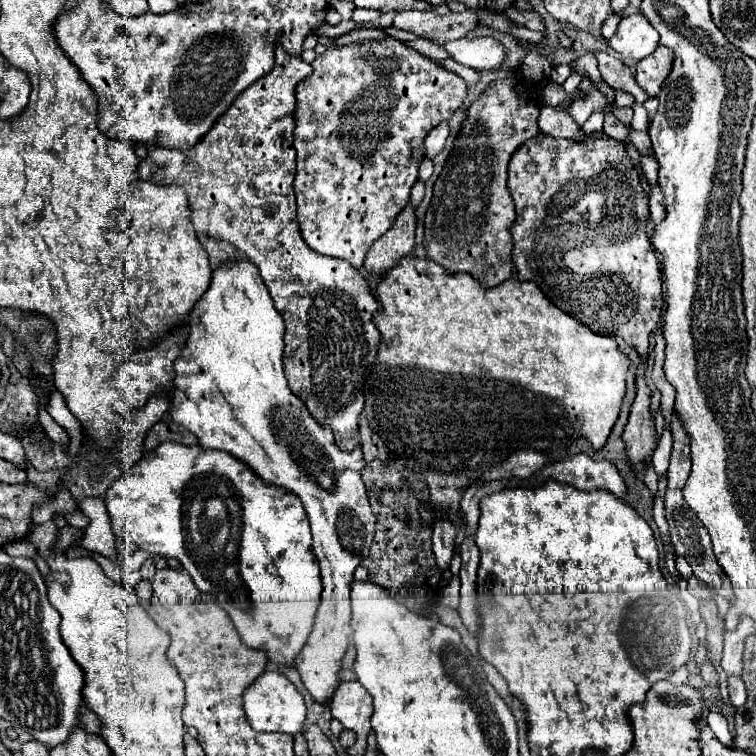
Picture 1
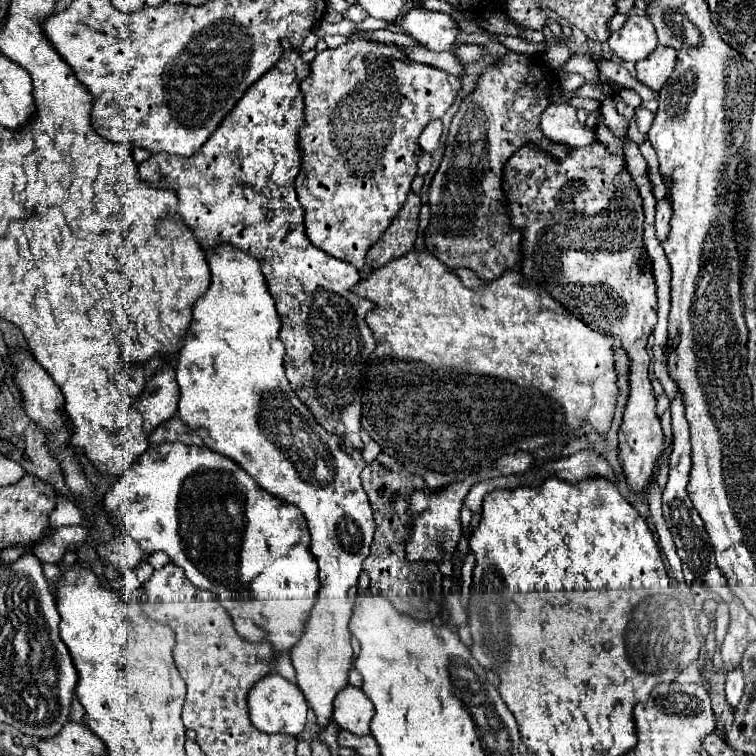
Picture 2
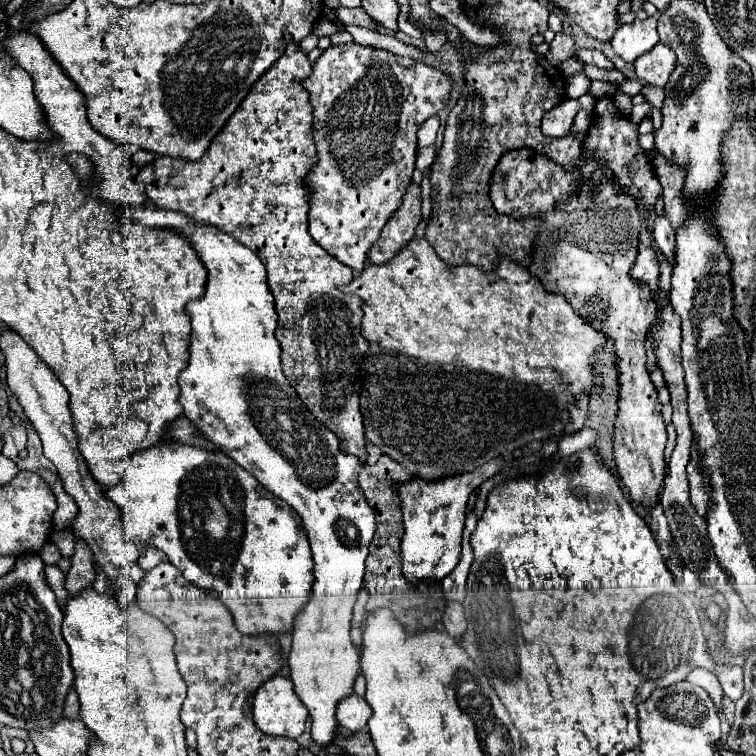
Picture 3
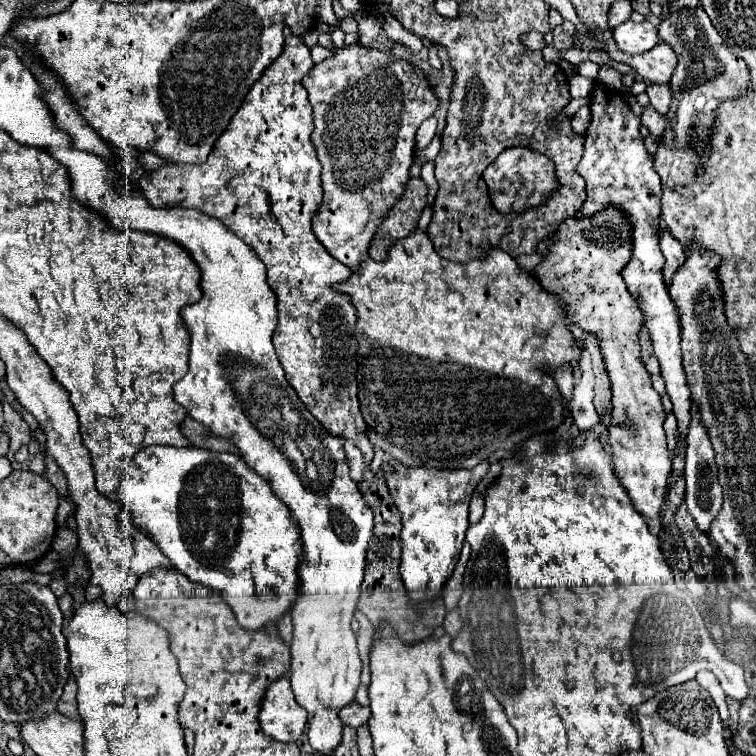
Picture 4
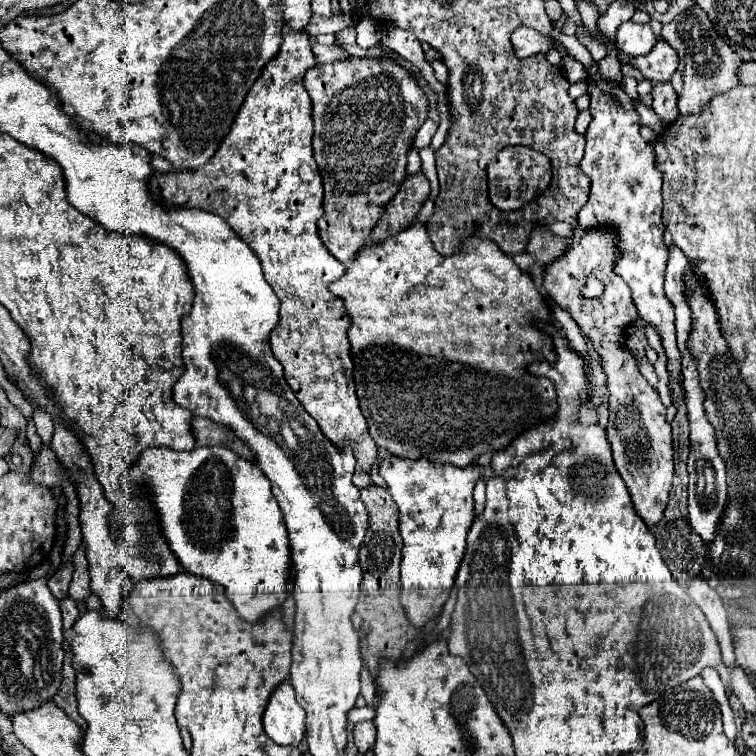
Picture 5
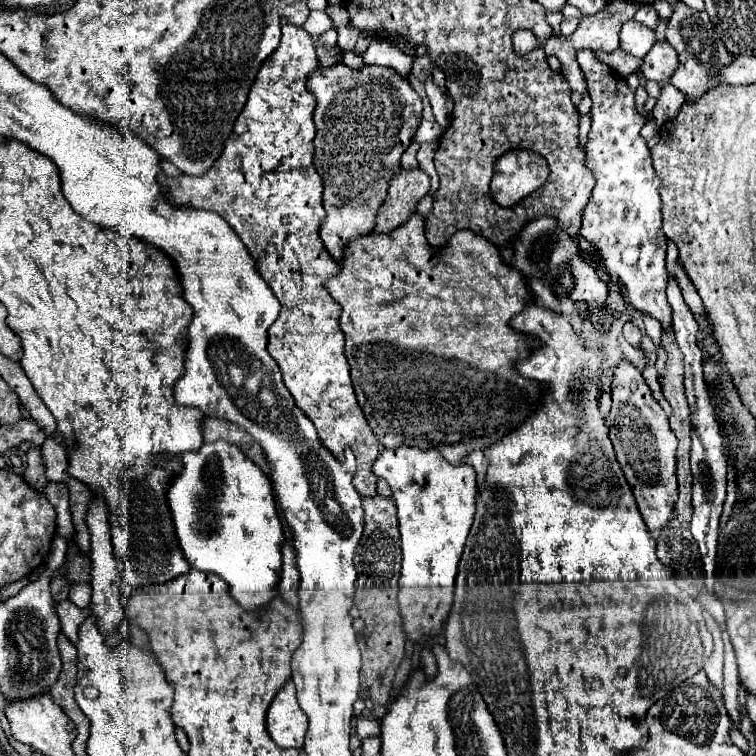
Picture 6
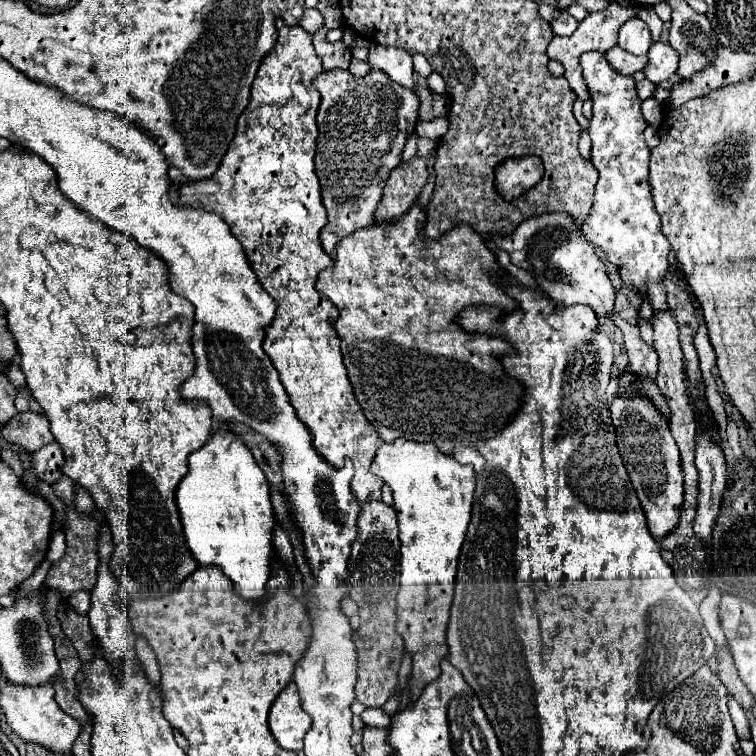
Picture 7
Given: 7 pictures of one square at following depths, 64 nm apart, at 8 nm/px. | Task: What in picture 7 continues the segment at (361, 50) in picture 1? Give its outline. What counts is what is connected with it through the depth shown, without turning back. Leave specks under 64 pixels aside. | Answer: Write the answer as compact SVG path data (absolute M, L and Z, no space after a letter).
M328 70L314 80L314 86L322 96L316 118L320 130L316 176L328 212L328 224L322 228L320 240L324 250L334 256L340 238L372 224L382 188L390 172L402 162L406 138L416 128L418 96L392 82L382 70L372 70L364 78L352 76L348 70Z

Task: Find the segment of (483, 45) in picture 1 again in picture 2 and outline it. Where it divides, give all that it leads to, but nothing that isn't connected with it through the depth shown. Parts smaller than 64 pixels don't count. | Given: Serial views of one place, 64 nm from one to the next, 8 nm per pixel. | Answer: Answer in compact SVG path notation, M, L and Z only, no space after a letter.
M464 44L464 46L460 46L460 48L456 50L456 54L458 54L460 60L464 60L464 62L474 62L474 60L478 60L480 56L484 56L486 52L484 52L482 48L478 48L478 46Z

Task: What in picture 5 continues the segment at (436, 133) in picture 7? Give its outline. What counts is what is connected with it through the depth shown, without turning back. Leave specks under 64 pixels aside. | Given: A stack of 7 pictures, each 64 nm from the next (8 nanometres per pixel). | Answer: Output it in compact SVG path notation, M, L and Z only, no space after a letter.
M426 120L426 122L420 126L420 130L418 130L416 138L414 138L414 146L416 146L416 148L424 148L424 146L428 146L430 140L432 140L432 136L434 136L434 132L436 132L436 128L438 128L436 122Z

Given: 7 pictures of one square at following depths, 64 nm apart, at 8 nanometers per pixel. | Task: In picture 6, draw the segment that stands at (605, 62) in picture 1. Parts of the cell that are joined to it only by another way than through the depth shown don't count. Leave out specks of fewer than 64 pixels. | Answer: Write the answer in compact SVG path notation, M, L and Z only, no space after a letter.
M666 84L662 88L662 94L654 106L654 120L658 126L662 126L664 122L668 122L670 118L674 118L678 114L678 108L686 102L686 94L682 94L678 88L674 88L672 84Z

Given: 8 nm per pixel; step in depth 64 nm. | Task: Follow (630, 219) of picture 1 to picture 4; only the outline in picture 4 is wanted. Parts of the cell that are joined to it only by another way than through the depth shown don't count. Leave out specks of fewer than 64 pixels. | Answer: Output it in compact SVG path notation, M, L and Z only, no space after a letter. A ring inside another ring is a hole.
M506 148L486 170L484 180L488 184L490 200L498 212L524 212L542 204L548 194L558 186L554 162L532 148ZM616 208L590 218L568 218L554 234L554 244L550 244L542 264L536 268L536 276L546 292L560 296L572 324L598 340L612 388L608 434L614 472L624 484L634 508L646 518L658 518L666 500L668 478L672 476L672 456L662 428L666 416L664 406L660 394L652 388L640 356L638 330L644 316L620 276L620 270L630 258L632 240L628 230L626 216Z

